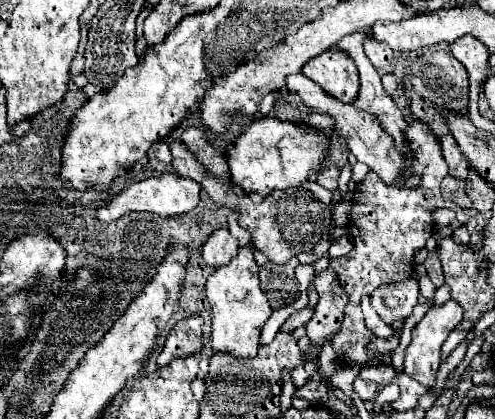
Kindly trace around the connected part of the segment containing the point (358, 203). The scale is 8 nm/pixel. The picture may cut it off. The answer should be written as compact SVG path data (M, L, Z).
M413 120L405 128L405 140L409 146L409 168L413 174L421 176L421 186L417 188L407 188L403 182L396 182L395 188L385 190L385 182L375 172L370 171L365 178L359 182L357 190L351 196L351 216L349 216L349 234L353 240L353 250L341 258L331 260L331 268L337 272L337 278L345 292L349 294L349 304L345 306L345 316L341 330L335 334L331 340L331 346L335 354L345 362L345 364L365 364L373 354L369 354L365 348L371 342L373 334L365 328L365 318L361 314L361 296L371 294L375 288L389 284L389 282L399 282L405 278L411 278L413 274L413 254L421 248L425 248L427 238L431 236L433 230L433 210L447 207L455 210L456 218L461 224L466 225L469 218L478 214L474 208L461 208L451 201L446 201L439 190L441 180L447 176L449 168L447 162L441 154L441 144L439 138L433 134L433 130L421 122Z

